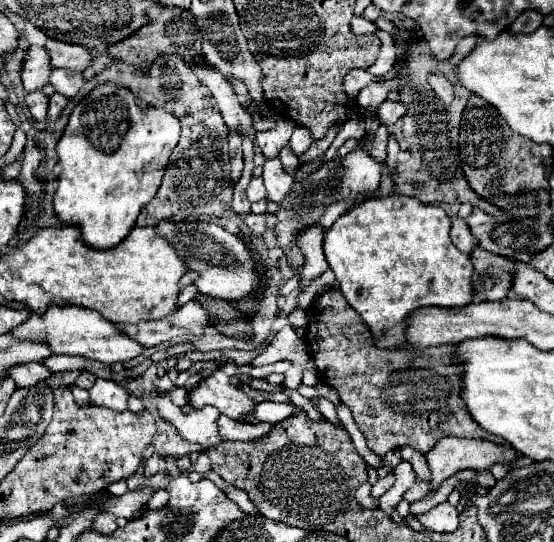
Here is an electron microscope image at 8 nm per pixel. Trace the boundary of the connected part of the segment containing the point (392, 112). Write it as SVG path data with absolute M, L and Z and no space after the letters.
M384 101L378 109L376 109L376 117L380 123L386 125L394 125L402 115L406 113L406 107L398 101Z

